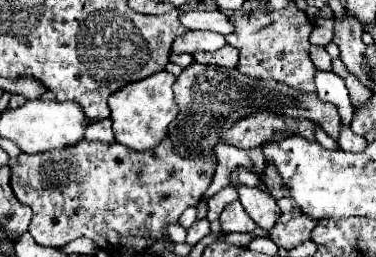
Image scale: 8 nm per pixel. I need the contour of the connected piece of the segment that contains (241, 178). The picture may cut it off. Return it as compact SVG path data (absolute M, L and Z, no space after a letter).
M238 166L233 173L231 173L230 181L235 187L237 187L238 184L249 187L258 187L260 185L257 176L243 166Z

